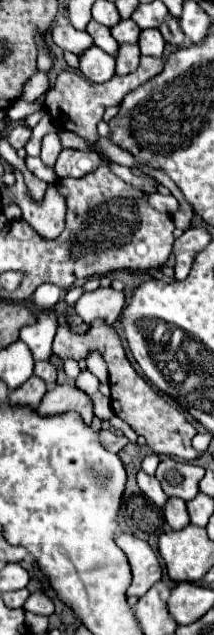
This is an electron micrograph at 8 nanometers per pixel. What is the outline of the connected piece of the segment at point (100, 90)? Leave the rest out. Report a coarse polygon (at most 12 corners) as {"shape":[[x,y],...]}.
{"shape":[[163,57],[101,85],[63,71],[45,93],[57,127],[91,147],[105,109],[161,73]]}

